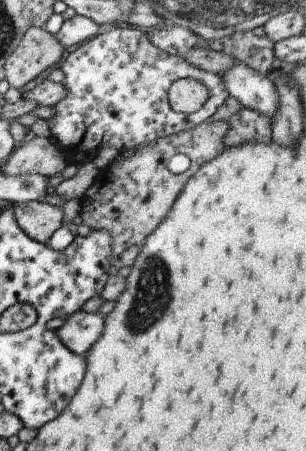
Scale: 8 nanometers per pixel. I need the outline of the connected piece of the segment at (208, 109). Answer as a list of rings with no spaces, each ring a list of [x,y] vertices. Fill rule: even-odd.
[[[129,21],[104,27],[96,37],[76,46],[76,50],[62,60],[60,71],[64,75],[61,82],[64,96],[54,104],[54,116],[47,121],[49,140],[64,154],[68,165],[73,164],[74,156],[93,160],[104,146],[121,152],[132,145],[199,126],[229,97],[219,75],[158,50],[150,42],[148,32],[132,26]],[[180,78],[194,78],[208,90],[202,108],[186,116],[173,112],[167,104],[170,84]]]

